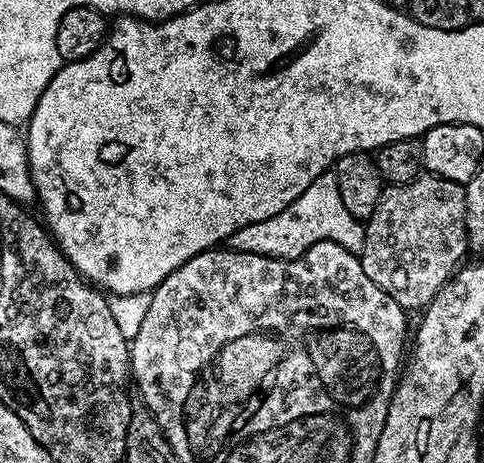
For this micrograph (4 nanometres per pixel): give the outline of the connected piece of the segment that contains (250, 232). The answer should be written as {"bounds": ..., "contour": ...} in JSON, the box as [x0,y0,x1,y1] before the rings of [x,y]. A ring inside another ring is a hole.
{"bounds":[226,169,364,259],"contour":[[[332,169],[323,171],[312,182],[310,189],[306,189],[298,201],[286,205],[282,213],[238,229],[238,233],[231,235],[226,243],[233,251],[269,255],[275,259],[296,259],[318,241],[334,241],[346,250],[357,253],[364,247],[364,223],[354,218],[346,205],[342,205],[336,173]]]}

